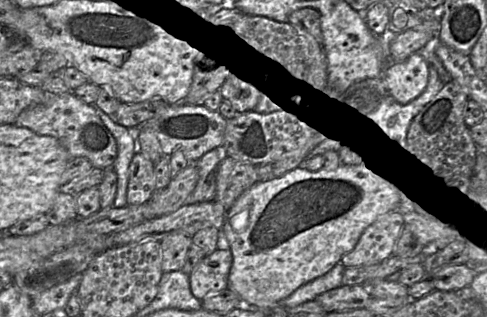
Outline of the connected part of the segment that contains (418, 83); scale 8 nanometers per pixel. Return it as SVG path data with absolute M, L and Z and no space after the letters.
M419 53L411 54L402 62L392 62L384 68L383 80L398 103L405 105L416 99L426 88L429 64Z

